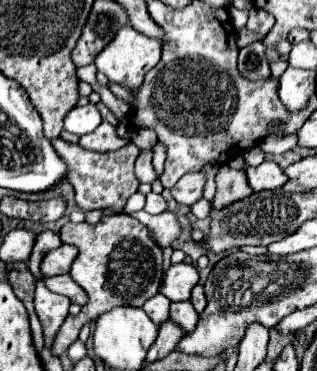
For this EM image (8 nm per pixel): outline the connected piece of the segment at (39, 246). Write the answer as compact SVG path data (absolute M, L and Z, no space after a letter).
M42 231L38 237L36 237L36 245L34 245L34 251L30 255L30 261L28 261L28 269L32 271L32 275L36 279L40 279L40 263L44 259L44 255L56 247L60 247L62 241L60 241L60 235L54 233L54 231Z

